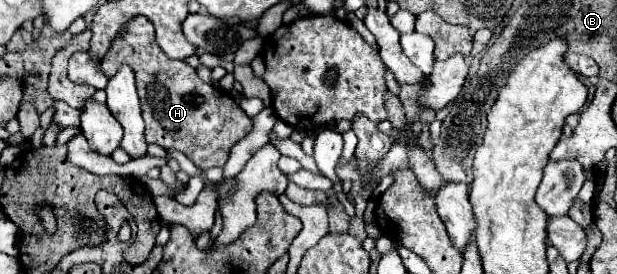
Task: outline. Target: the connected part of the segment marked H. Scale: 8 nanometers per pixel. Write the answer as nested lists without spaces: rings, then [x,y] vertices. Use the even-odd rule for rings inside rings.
[[[147,17],[129,21],[127,33],[111,45],[101,61],[101,69],[107,77],[115,75],[121,65],[131,65],[137,79],[147,143],[157,143],[165,149],[179,149],[197,167],[207,169],[223,167],[231,147],[251,131],[251,119],[227,91],[205,83],[187,63],[163,55],[155,43],[153,23]]]

